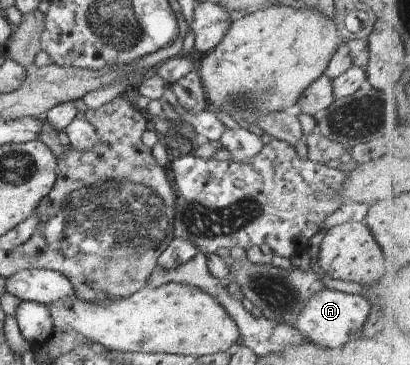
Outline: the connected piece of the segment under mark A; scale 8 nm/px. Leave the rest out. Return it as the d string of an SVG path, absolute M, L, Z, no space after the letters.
M323 289L315 293L297 317L296 328L304 338L325 348L343 347L347 342L356 340L373 328L371 305L362 294L349 294L333 289Z

